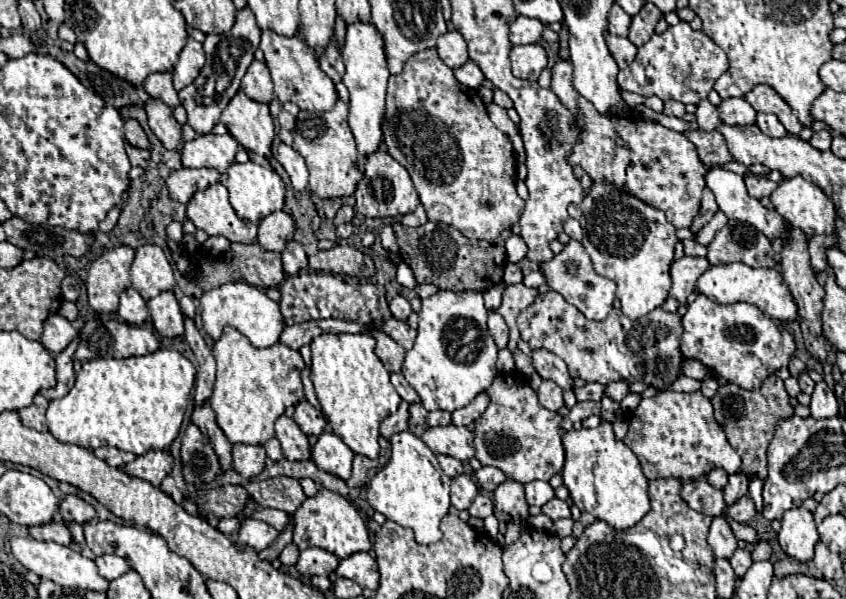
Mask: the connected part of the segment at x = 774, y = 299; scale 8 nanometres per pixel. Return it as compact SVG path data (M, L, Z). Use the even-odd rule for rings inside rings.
M741 262L725 264L725 266L711 266L699 280L697 280L697 292L705 294L709 300L717 304L733 304L733 302L747 302L757 308L761 308L765 314L779 322L797 322L797 302L793 300L793 294L789 292L783 276L779 270L771 268L749 268Z

